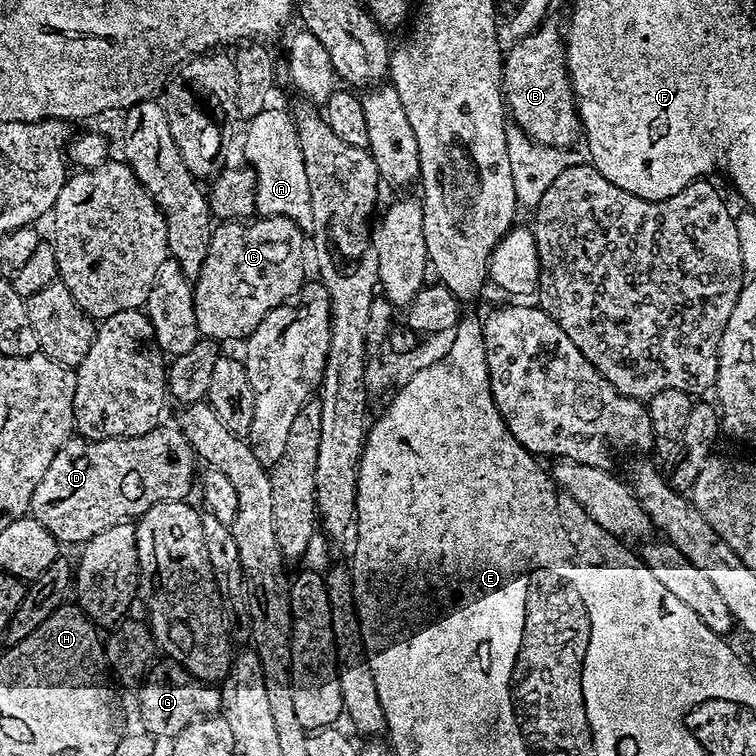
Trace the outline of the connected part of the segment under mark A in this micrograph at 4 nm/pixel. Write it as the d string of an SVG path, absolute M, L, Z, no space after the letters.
M269 106L254 114L247 121L248 129L244 132L244 156L247 167L256 173L256 212L260 216L285 216L299 226L311 225L310 182L306 182L306 162L296 133L296 122L287 111Z

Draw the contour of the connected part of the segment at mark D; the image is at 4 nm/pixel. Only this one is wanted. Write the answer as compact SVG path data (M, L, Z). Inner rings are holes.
M157 426L141 436L126 436L119 440L69 438L58 454L54 454L54 462L50 462L46 474L42 474L42 482L34 486L30 514L42 522L61 545L82 546L94 538L94 534L102 534L102 530L110 530L110 526L138 518L158 502L184 500L191 488L193 491L198 476L198 457L179 427L164 427Z

